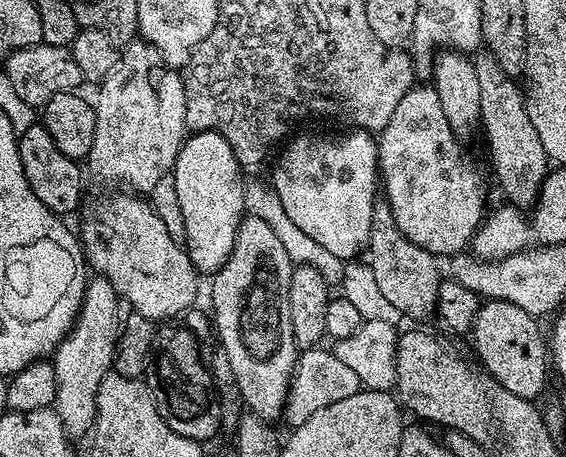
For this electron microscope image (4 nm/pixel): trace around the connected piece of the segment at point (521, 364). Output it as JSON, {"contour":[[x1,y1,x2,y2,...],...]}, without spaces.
{"contour":[[488,300,481,305,470,331,472,346,476,349,477,356,480,357,479,365,493,380,502,384,502,388,506,388,506,392,529,400,539,399,539,394,543,392,544,385,548,382,548,374,550,378,550,351,546,334,545,331,544,334,540,331,540,326,536,322,539,321,533,315,522,312,522,308,518,308,518,304]]}

